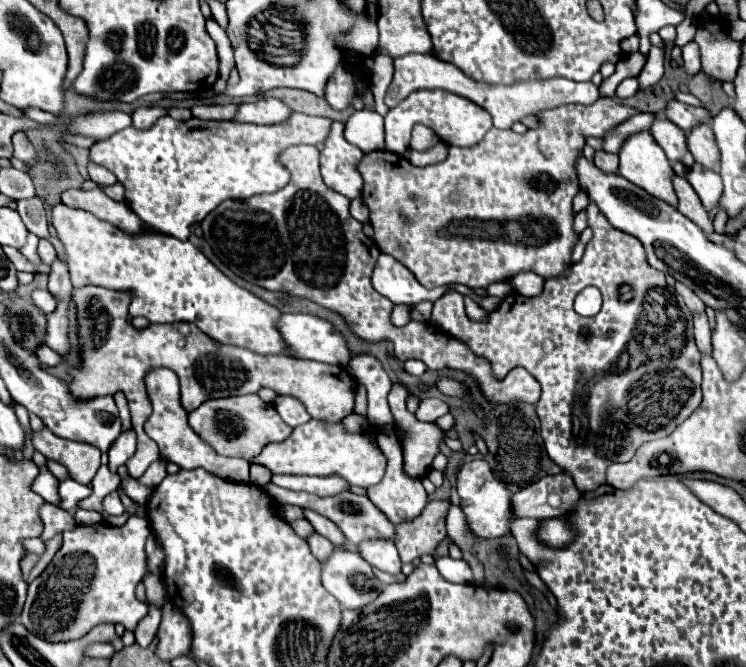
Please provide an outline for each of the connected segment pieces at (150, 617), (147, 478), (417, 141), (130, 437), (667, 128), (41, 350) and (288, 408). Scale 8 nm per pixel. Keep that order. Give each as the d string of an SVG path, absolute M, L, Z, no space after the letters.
M149 606L149 614L139 622L139 626L135 628L135 640L139 646L147 648L151 644L151 640L155 638L157 634L157 628L159 628L159 622L161 622L161 610L155 608L155 606Z
M159 460L157 464L151 464L149 468L147 468L147 472L139 478L139 482L143 484L143 486L147 486L147 488L157 488L157 484L167 476L167 472L165 472L165 460Z
M417 124L413 127L410 147L419 152L431 150L433 146L439 144L439 136L435 136L435 132L422 124Z
M133 428L121 432L121 436L111 444L109 448L109 458L119 458L119 460L109 460L109 470L117 472L119 466L123 466L133 454L135 454L135 446L137 446L137 436L133 432Z
M657 118L651 126L651 134L667 154L669 162L687 160L687 134L679 130L675 124L671 124L671 120Z
M41 344L37 348L37 356L41 360L41 364L47 364L47 366L57 366L57 364L63 364L63 356L59 356L55 350L51 350L47 344Z
M277 396L275 400L275 410L279 412L279 416L289 424L289 426L301 426L303 422L309 422L311 416L307 414L305 406L297 400L297 398L291 398L291 396Z

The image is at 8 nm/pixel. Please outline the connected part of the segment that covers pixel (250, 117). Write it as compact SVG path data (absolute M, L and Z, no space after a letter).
M259 98L257 102L241 104L235 120L239 122L255 122L255 124L277 124L281 120L291 118L291 108L283 104L283 100L275 98Z

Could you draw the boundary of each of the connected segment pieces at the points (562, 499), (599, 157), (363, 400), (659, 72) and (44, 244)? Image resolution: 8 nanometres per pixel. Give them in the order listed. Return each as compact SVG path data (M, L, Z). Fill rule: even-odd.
M563 474L545 476L527 488L521 488L513 496L513 512L517 518L555 518L569 512L579 500L581 492L571 486L569 490L561 490L565 484Z
M595 152L595 166L597 166L601 172L617 174L619 156L617 156L617 154L607 154L607 152Z
M358 385L355 395L354 412L366 416L367 413L367 392L363 385Z
M651 46L649 50L649 58L647 64L643 66L643 70L637 74L637 82L639 82L639 90L645 90L649 86L655 86L661 76L663 76L663 50L657 46Z
M41 238L41 240L39 240L39 248L37 248L37 252L39 252L39 256L41 256L41 260L43 260L45 264L51 264L51 262L57 258L55 246L53 246L47 238Z

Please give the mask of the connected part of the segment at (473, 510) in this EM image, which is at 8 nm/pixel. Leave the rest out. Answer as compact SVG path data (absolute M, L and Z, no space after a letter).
M473 460L465 462L457 476L457 492L463 500L463 512L467 516L467 522L471 524L471 530L479 538L501 538L509 534L509 524L513 518L511 498L513 494L504 485L504 482L497 480L485 460Z

